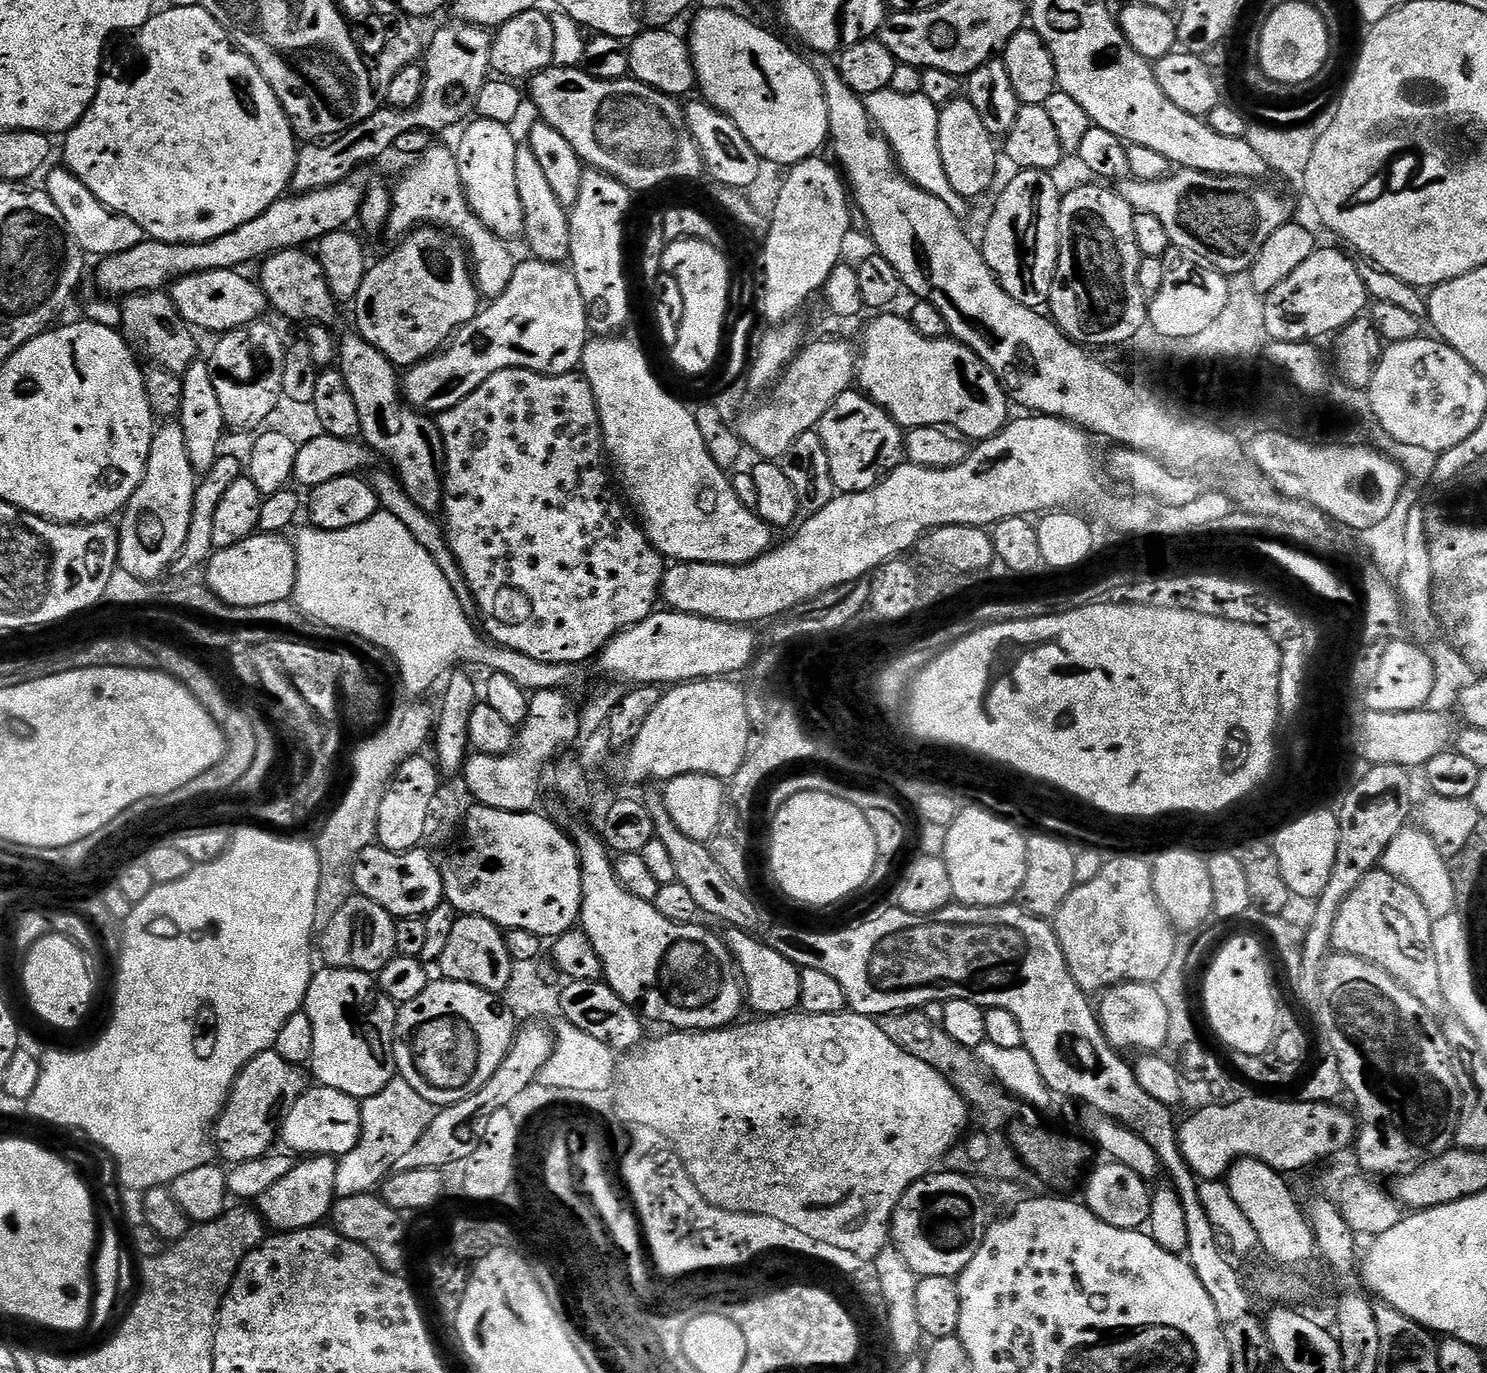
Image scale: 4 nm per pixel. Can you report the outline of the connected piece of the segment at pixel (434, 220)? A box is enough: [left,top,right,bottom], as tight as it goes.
[386,147,518,298]

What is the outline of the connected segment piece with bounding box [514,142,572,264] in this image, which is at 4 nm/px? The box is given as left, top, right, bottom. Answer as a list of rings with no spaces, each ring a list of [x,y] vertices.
[[[526,142],[517,143],[514,154],[514,179],[518,182],[518,198],[522,198],[524,215],[523,239],[528,240],[528,248],[533,257],[551,264],[564,264],[572,255],[570,250],[570,212],[558,202],[558,194],[546,179],[546,173],[534,158],[534,150]]]

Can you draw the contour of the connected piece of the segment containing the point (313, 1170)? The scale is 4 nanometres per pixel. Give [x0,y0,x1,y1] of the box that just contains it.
[258,1156,337,1233]

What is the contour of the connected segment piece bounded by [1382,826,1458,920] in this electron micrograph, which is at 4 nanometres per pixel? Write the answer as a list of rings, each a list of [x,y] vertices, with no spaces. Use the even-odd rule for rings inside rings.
[[[1405,826],[1400,829],[1384,848],[1382,857],[1383,871],[1389,872],[1398,882],[1410,886],[1418,898],[1422,898],[1422,906],[1426,906],[1426,914],[1432,920],[1455,913],[1458,905],[1454,894],[1454,882],[1450,878],[1448,860],[1434,846],[1434,842],[1419,826]]]

